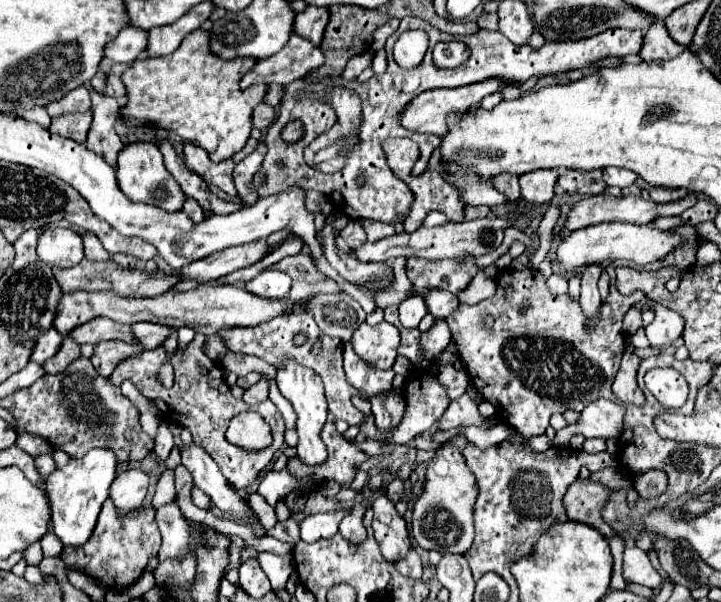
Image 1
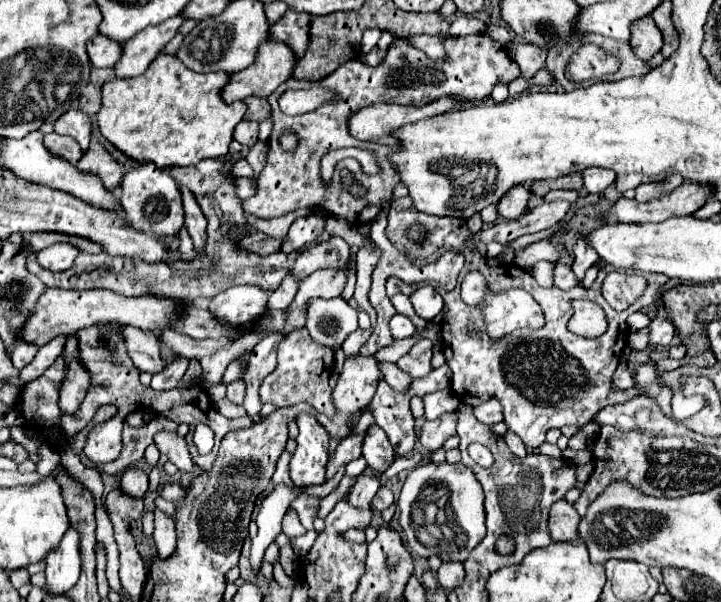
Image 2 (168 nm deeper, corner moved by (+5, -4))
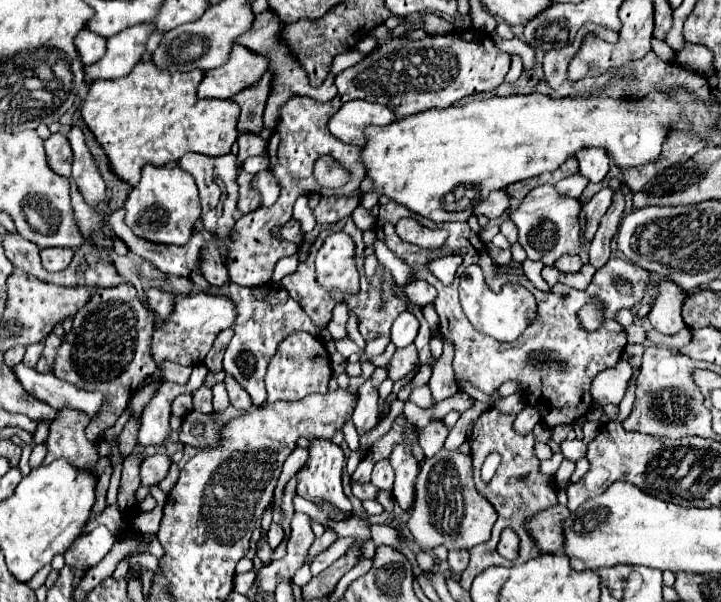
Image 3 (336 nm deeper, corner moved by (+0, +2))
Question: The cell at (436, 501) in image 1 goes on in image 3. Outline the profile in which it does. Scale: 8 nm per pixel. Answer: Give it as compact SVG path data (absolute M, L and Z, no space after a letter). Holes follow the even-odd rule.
M443 448L421 464L415 482L415 506L411 506L407 520L407 528L421 550L433 550L437 546L445 546L447 550L471 550L491 538L495 520L495 508L475 490L469 456Z

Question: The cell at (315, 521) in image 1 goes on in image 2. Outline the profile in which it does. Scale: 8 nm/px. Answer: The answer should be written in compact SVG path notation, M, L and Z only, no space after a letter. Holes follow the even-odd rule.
M308 530L304 536L300 536L300 538L292 538L292 550L294 550L294 554L296 554L298 558L306 556L306 554L310 552L317 536L318 533L315 530Z

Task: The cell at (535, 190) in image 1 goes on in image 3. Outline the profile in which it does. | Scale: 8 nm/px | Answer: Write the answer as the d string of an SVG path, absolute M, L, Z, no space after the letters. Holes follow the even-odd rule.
M497 190L497 192L491 192L483 202L479 202L473 214L475 216L485 214L487 218L499 218L509 210L509 204L511 204L511 198L507 198L507 192Z

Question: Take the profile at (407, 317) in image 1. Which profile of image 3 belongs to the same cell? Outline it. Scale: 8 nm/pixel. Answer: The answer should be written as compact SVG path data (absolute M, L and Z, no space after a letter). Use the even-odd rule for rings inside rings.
M403 312L395 318L393 322L393 328L391 328L391 342L397 346L397 348L403 348L403 346L409 346L415 336L417 336L417 330L419 330L419 322L417 318L411 314L411 312Z

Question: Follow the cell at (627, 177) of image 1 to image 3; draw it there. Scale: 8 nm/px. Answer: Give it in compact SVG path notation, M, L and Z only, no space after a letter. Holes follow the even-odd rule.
M585 148L585 150L579 150L575 154L575 158L579 160L581 174L589 182L593 182L593 184L601 182L609 174L609 156L601 148Z

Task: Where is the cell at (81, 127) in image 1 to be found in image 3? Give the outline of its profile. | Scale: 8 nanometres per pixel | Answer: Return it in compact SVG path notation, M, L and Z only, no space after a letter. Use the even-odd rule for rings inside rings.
M57 132L51 134L45 140L45 152L47 152L47 162L49 168L65 178L71 176L71 162L73 162L73 154L71 154L71 144L67 142L65 134Z

